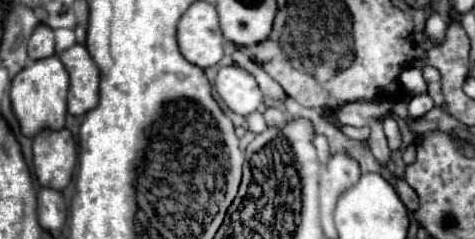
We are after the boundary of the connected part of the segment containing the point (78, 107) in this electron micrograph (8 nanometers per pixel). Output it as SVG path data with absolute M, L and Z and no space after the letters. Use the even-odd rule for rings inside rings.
M81 44L63 50L59 56L71 78L67 96L69 114L83 116L99 102L99 68L91 60L87 48Z

